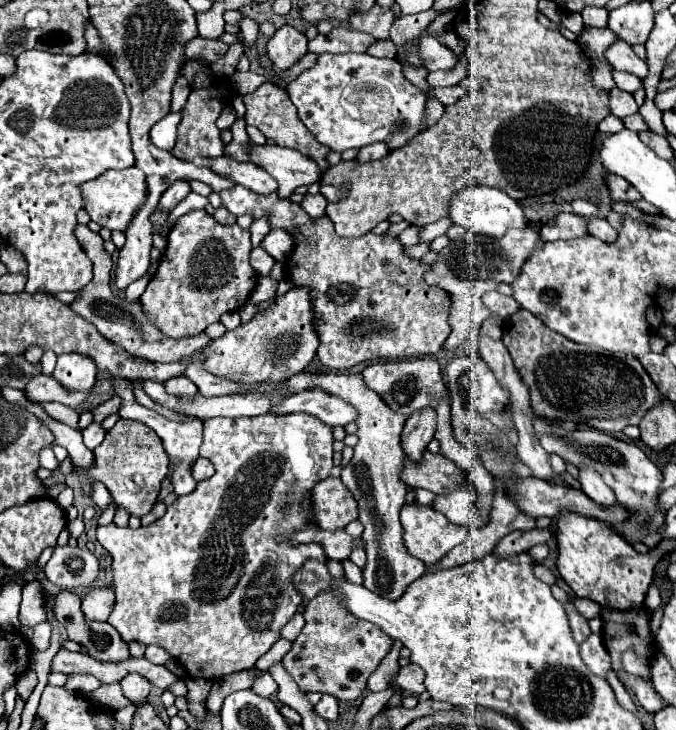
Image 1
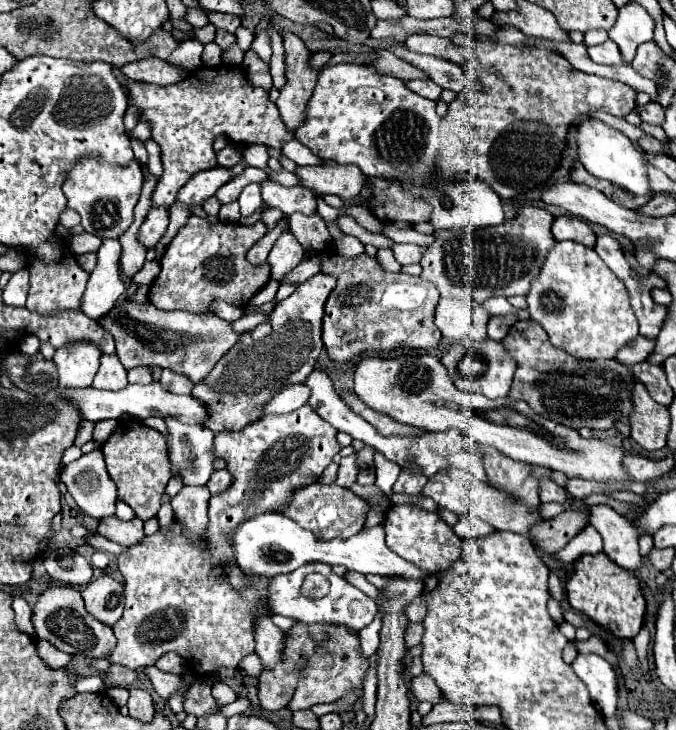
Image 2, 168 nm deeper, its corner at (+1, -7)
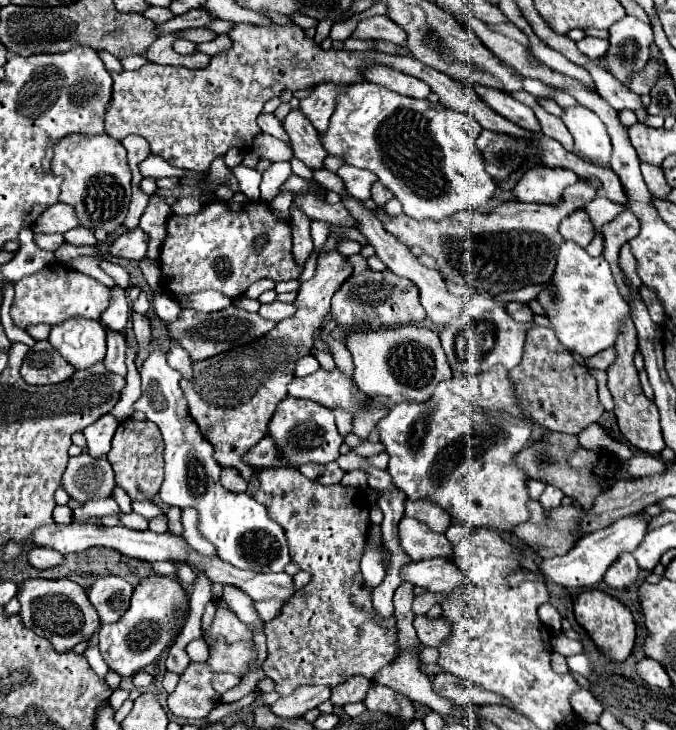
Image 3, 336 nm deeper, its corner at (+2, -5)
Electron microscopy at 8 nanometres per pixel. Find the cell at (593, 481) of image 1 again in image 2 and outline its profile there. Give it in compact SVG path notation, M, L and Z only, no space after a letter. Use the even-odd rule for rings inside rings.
M596 504L588 508L590 524L604 538L604 552L612 562L624 566L626 570L636 570L642 564L638 552L638 534L632 522L622 518L612 506Z

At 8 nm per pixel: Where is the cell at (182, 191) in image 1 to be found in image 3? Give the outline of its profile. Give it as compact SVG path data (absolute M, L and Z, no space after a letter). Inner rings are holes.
M137 228L137 230L121 234L111 244L108 253L112 256L140 261L146 257L148 242L147 234L141 228Z

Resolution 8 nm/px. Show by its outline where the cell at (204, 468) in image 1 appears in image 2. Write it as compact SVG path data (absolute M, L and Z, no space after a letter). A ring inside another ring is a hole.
M214 470L212 478L206 482L206 486L212 494L218 494L218 492L226 490L230 486L230 482L232 482L232 476L228 470Z

